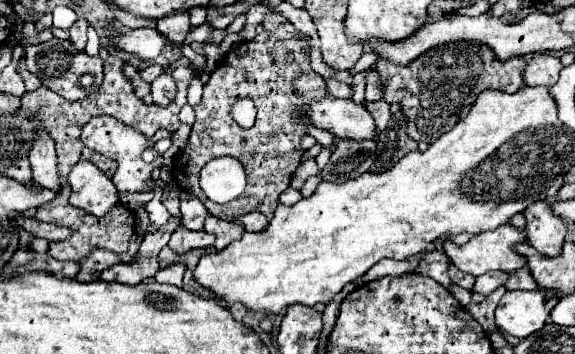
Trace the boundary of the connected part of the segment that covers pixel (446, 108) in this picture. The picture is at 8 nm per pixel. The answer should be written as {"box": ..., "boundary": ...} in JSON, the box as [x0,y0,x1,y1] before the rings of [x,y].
{"box":[376,46,524,144],"boundary":[[[440,46],[440,50],[428,50],[428,54],[422,54],[404,68],[394,62],[376,62],[384,84],[384,100],[402,106],[408,122],[408,136],[426,144],[432,144],[444,132],[452,130],[458,122],[458,112],[474,104],[482,90],[516,92],[522,84],[524,66],[522,58],[496,62],[486,46]]]}

